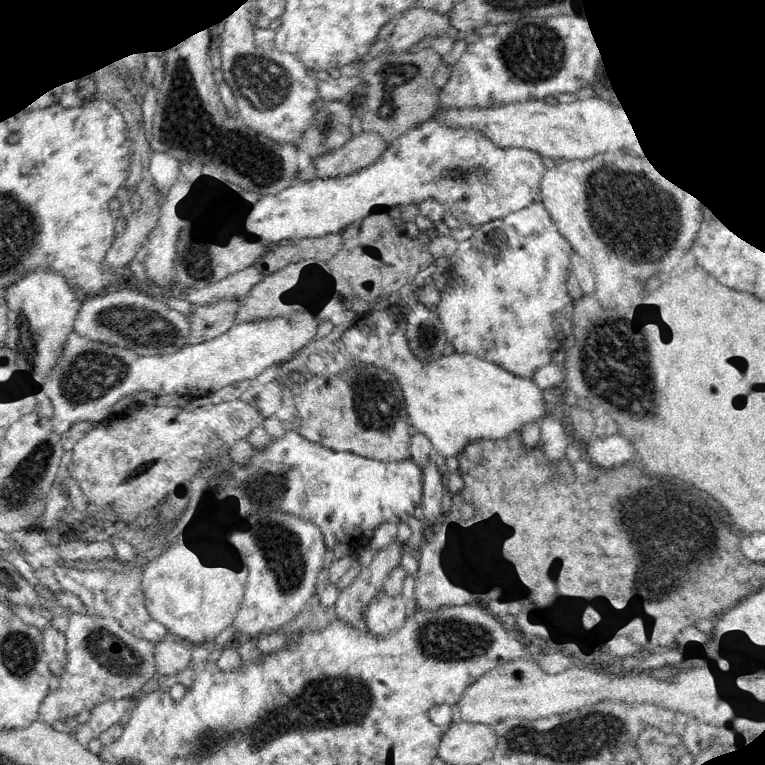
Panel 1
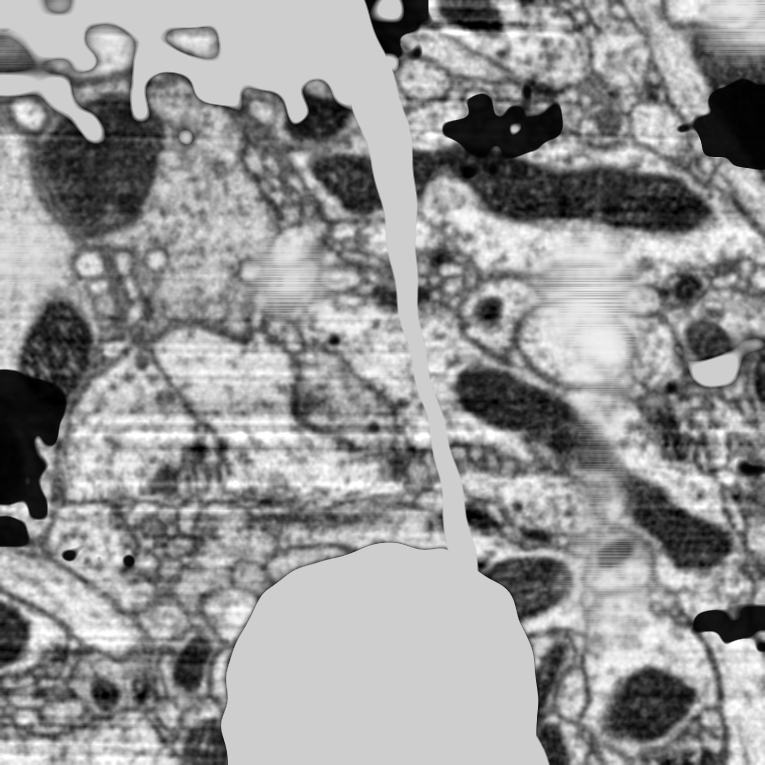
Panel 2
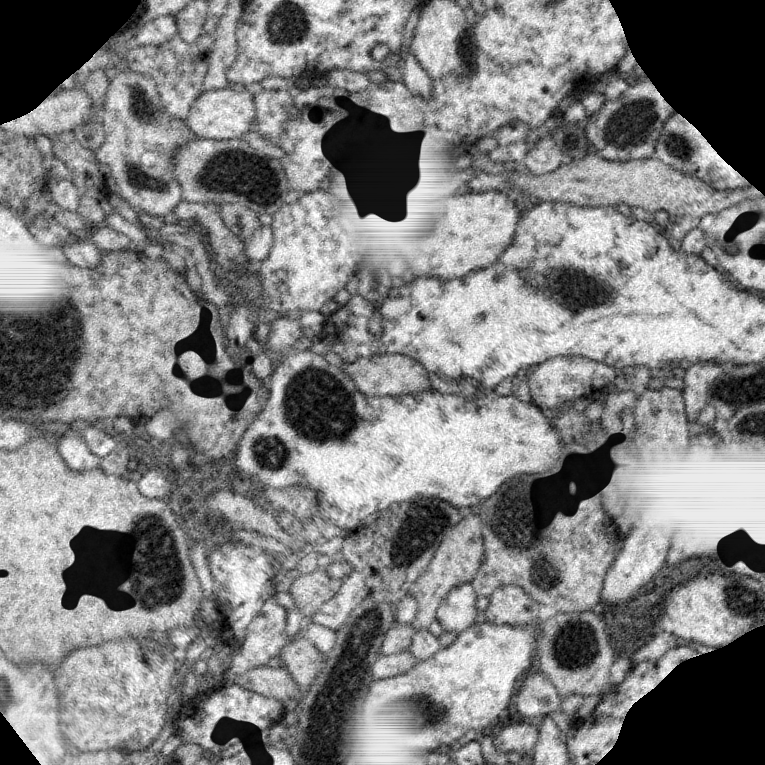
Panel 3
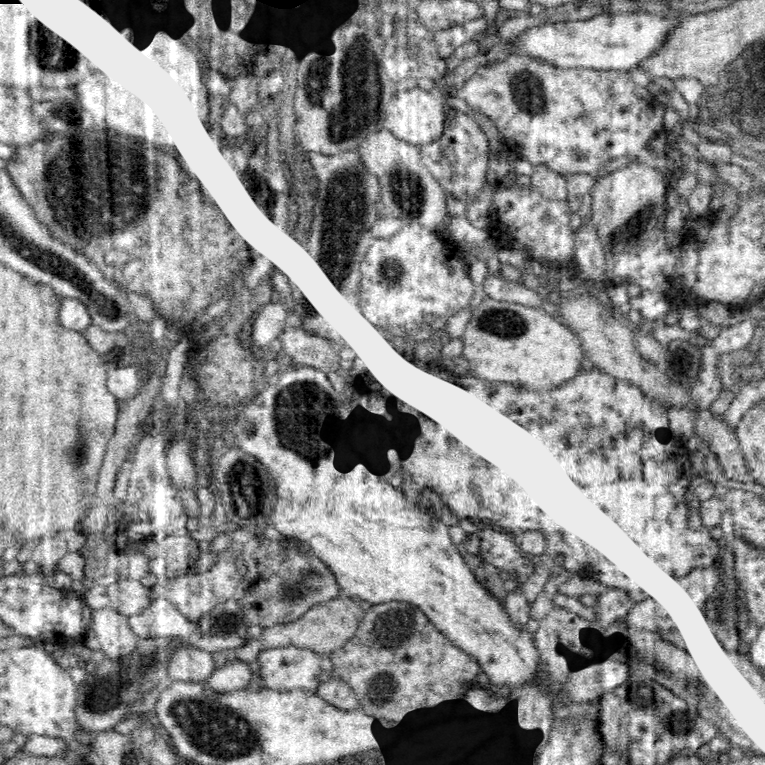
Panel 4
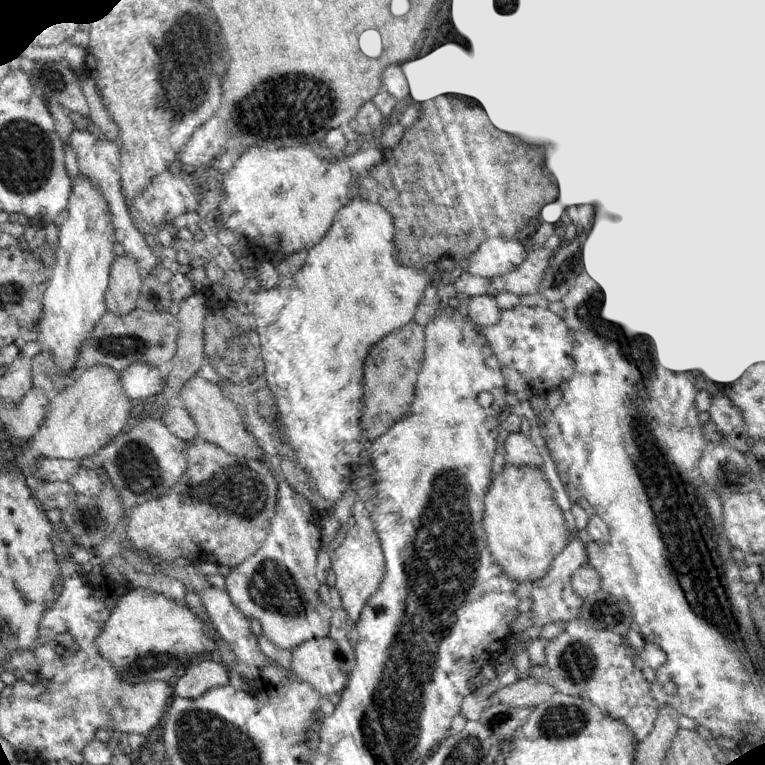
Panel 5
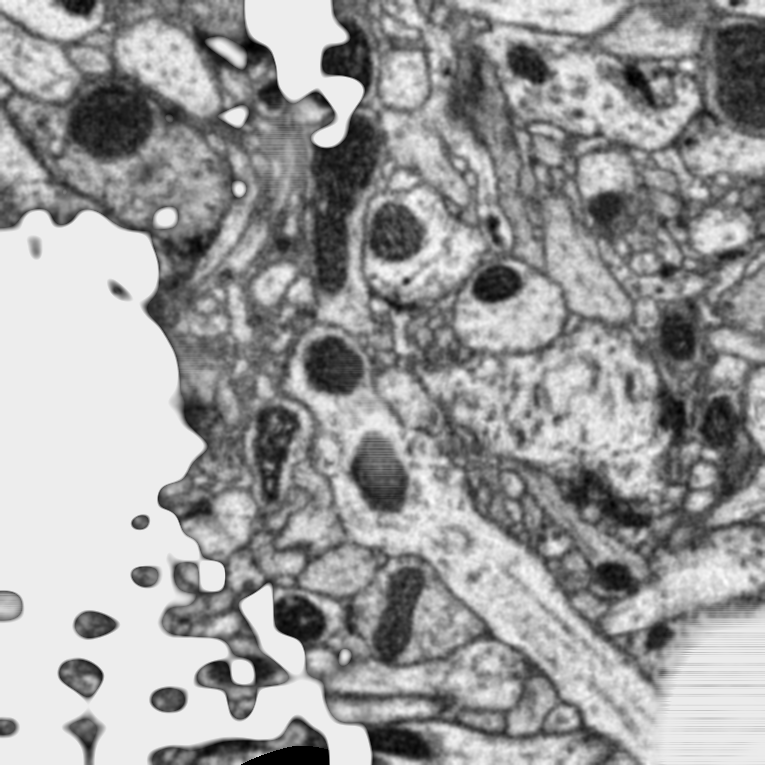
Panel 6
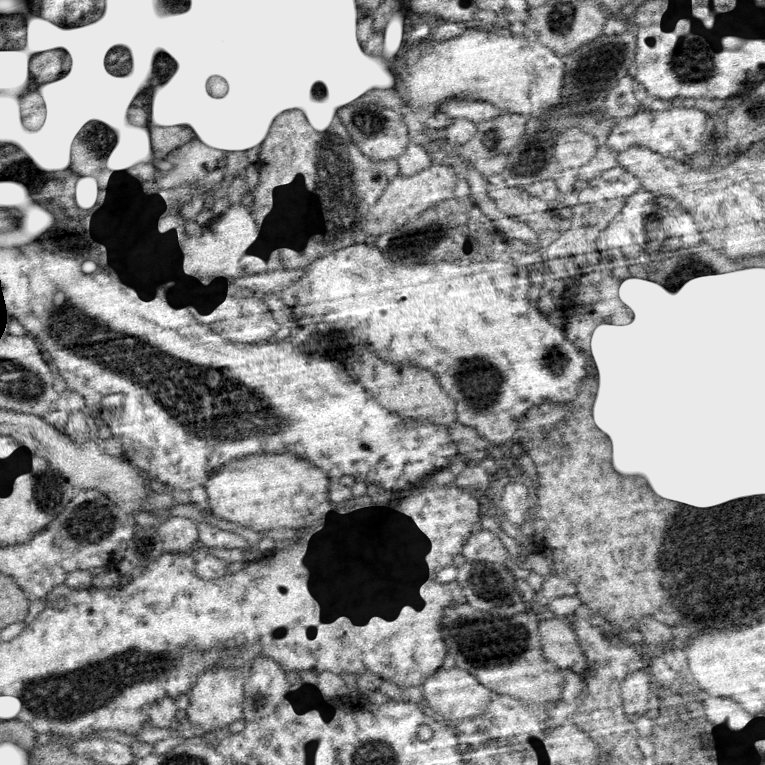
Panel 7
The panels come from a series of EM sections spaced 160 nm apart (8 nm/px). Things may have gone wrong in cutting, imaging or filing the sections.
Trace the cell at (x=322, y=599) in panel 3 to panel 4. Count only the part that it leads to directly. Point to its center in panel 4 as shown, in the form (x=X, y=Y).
(x=181, y=554)

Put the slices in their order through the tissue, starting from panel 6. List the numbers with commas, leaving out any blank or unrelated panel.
6, 4, 3, 7, 5, 2, 1

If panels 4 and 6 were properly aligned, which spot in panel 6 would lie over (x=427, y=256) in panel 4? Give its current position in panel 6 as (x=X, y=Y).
(x=430, y=212)

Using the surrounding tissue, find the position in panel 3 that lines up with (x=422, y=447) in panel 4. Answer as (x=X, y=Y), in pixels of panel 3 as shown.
(x=432, y=348)

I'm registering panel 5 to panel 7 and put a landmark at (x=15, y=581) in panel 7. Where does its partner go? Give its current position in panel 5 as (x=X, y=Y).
(x=650, y=735)

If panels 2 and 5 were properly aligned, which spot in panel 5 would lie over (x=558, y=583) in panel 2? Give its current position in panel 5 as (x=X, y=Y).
(x=302, y=626)

